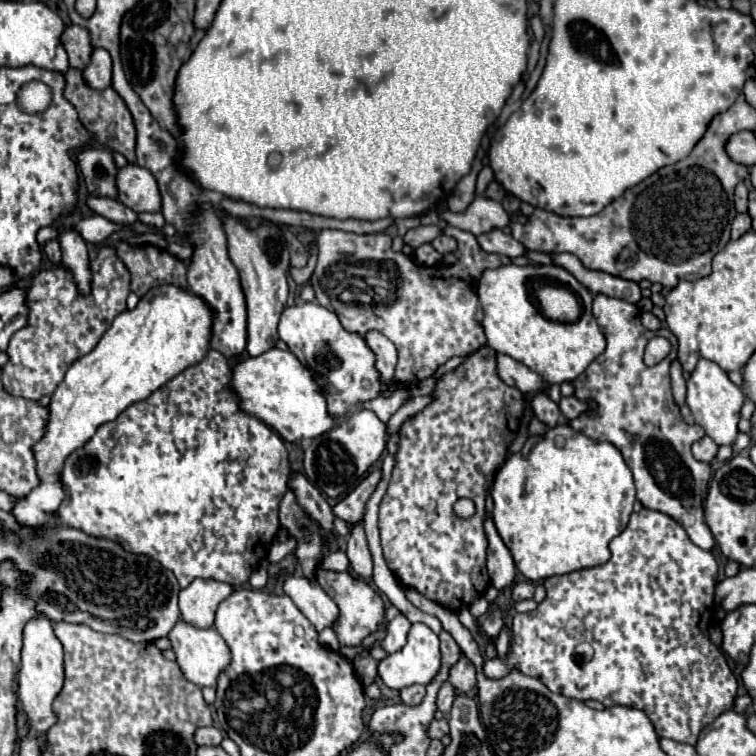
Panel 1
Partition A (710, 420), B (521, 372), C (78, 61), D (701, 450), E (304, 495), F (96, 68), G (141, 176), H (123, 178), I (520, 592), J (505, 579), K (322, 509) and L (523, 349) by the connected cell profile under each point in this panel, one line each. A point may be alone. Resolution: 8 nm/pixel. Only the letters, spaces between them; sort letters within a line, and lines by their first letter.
A
B
C
D
E K
F
G H
I
J
L

